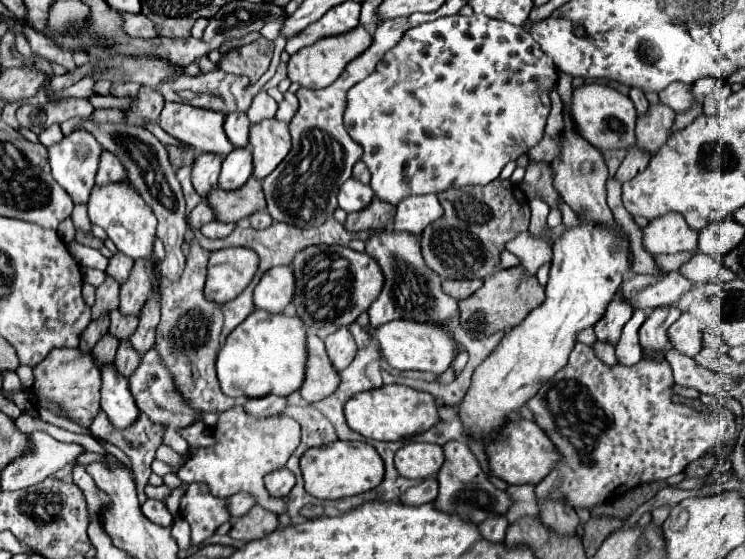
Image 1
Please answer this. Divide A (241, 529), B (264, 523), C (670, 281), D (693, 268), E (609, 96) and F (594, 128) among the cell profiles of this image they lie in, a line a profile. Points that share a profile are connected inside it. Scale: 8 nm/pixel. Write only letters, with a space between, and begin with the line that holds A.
A B
C
D
E F

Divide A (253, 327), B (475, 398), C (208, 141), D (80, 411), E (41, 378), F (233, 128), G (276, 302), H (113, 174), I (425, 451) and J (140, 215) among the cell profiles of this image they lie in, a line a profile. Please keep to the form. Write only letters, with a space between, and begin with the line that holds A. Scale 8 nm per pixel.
A
B
C
D E
F
G
H
I
J

